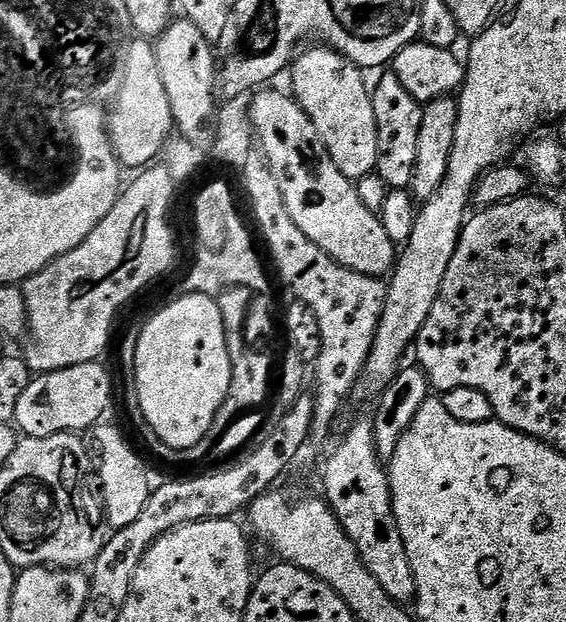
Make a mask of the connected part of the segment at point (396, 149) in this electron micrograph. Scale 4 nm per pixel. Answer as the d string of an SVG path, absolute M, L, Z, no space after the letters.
M382 74L378 85L372 88L372 110L376 114L378 135L378 166L376 174L384 178L389 188L409 189L412 174L416 174L416 149L420 138L420 122L423 105L404 88L400 78L393 74Z

